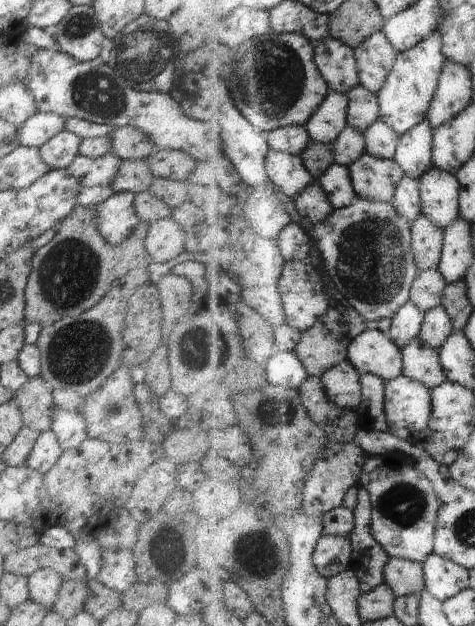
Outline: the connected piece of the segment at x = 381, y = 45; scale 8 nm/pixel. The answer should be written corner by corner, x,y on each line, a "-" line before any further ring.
384,30
366,39
356,48
362,84
379,94
394,70
398,53

